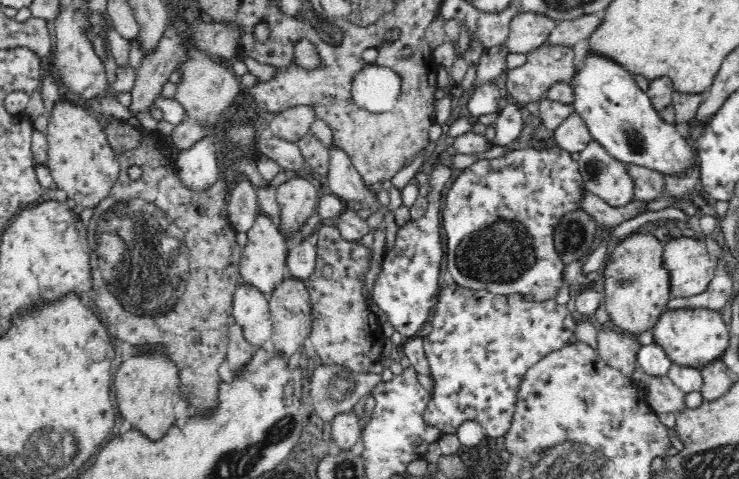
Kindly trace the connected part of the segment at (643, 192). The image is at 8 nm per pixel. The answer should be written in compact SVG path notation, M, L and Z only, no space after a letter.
M625 163L626 172L634 181L634 199L643 202L652 202L662 198L664 192L663 174L645 166Z

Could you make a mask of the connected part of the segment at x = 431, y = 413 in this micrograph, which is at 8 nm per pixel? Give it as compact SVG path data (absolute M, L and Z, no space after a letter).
M456 282L442 287L437 300L430 318L433 330L429 336L422 337L434 379L432 399L424 411L425 422L444 434L454 434L464 422L472 420L484 428L485 436L504 436L514 419L522 378L530 366L570 342L577 321L567 305L560 305L555 299L530 301L519 294L496 295L487 290L472 290Z

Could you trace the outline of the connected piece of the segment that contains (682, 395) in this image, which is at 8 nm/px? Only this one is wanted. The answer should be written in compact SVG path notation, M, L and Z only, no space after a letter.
M668 376L646 377L646 383L649 384L648 396L646 402L651 410L659 413L682 413L687 410L686 393L677 388Z

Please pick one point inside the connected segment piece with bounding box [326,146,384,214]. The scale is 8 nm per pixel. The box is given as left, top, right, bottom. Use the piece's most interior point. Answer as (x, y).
(345, 182)

